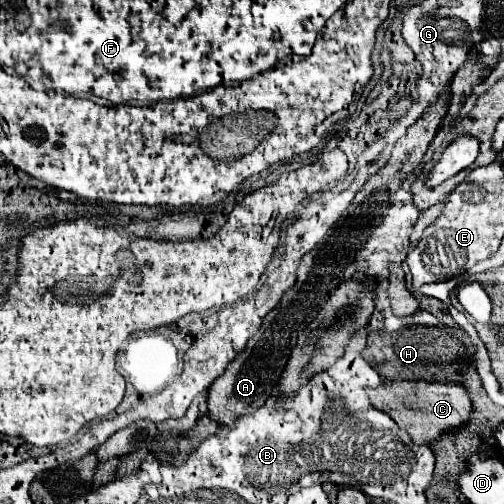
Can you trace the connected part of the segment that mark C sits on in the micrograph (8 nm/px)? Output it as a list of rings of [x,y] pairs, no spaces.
[[[383,381],[375,389],[367,389],[373,407],[385,411],[401,429],[405,429],[413,443],[429,445],[445,431],[453,431],[469,419],[469,395],[461,385],[427,383],[427,381]]]

